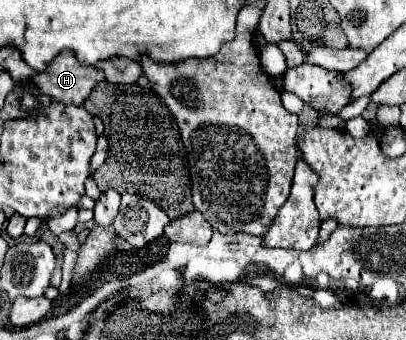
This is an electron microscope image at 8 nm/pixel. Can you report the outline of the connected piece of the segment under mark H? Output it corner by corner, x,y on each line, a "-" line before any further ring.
71,51
59,53
45,71
33,75
33,83
41,93
47,93
55,101
63,101
65,105
83,105
91,89
103,79
101,69
81,65

